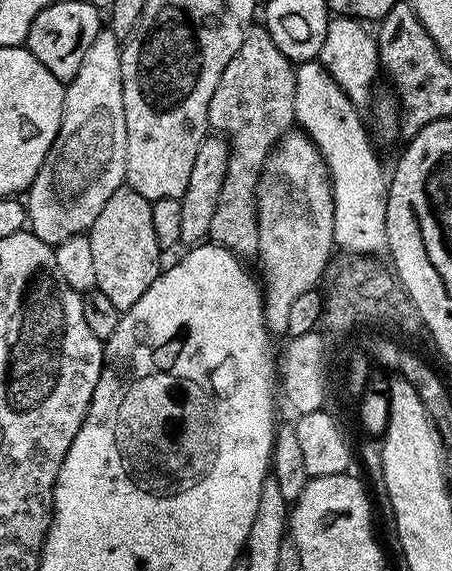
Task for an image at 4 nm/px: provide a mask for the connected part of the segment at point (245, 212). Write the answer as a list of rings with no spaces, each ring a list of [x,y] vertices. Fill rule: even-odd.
[[[251,25],[243,37],[243,45],[239,45],[239,53],[227,61],[227,69],[223,69],[223,77],[219,77],[215,93],[211,93],[209,126],[218,136],[228,139],[229,160],[207,239],[242,261],[257,255],[257,187],[261,170],[278,140],[295,123],[294,68],[294,63],[279,53],[279,45],[271,41],[271,33],[267,33],[265,26]]]

